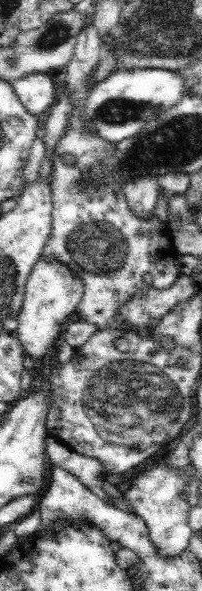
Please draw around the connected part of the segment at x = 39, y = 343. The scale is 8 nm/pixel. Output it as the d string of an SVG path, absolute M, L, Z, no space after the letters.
M41 258L35 263L25 288L21 308L17 312L16 340L21 343L25 356L41 360L53 350L61 326L73 317L74 310L83 296L83 290L83 282L71 273L71 269L63 267L63 263Z

